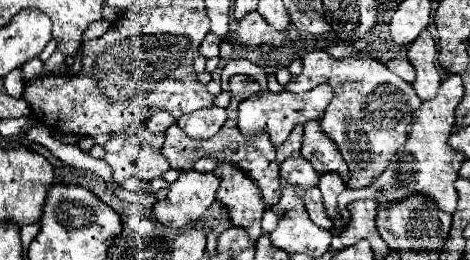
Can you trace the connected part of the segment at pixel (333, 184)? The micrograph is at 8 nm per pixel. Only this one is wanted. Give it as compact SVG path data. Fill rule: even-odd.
M326 172L320 176L320 184L318 184L322 196L324 196L324 206L326 206L326 212L328 216L334 220L336 228L342 228L342 220L340 220L340 212L336 208L336 198L340 192L344 192L346 184L344 180L336 174L336 172Z

